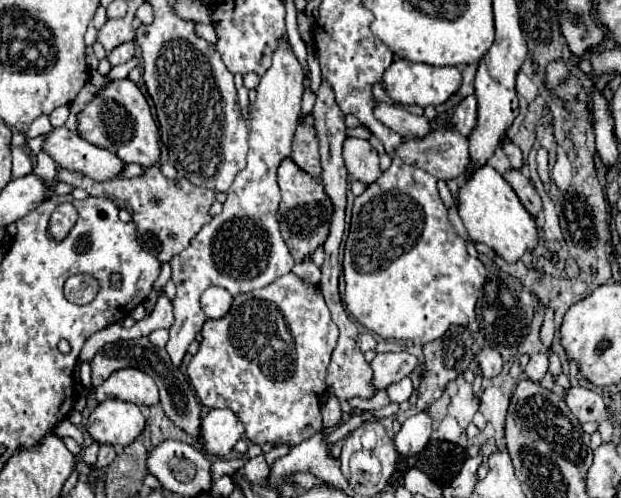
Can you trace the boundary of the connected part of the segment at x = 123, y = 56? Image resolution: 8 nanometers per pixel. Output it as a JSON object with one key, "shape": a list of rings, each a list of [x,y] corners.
{"shape":[[[127,41],[127,43],[115,47],[115,49],[109,53],[109,63],[111,63],[111,65],[121,65],[121,63],[129,61],[133,55],[135,55],[135,43],[133,43],[133,41]]]}

